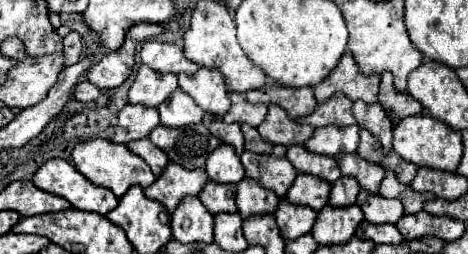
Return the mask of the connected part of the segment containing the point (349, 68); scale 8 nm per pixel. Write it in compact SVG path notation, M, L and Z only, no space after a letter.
M345 53L337 67L315 87L317 103L325 103L331 95L343 93L351 101L365 101L367 105L377 103L379 93L379 75L365 77L359 69L355 59Z

